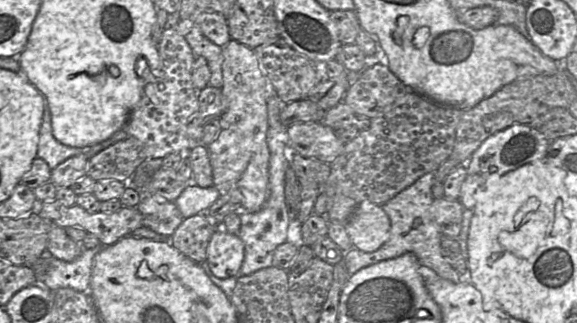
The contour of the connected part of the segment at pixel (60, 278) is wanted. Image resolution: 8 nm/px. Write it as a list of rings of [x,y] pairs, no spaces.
[[[103,245],[92,249],[83,248],[81,255],[71,262],[59,260],[44,252],[43,259],[39,258],[35,266],[37,284],[51,291],[71,288],[89,294],[93,259],[102,247]]]

